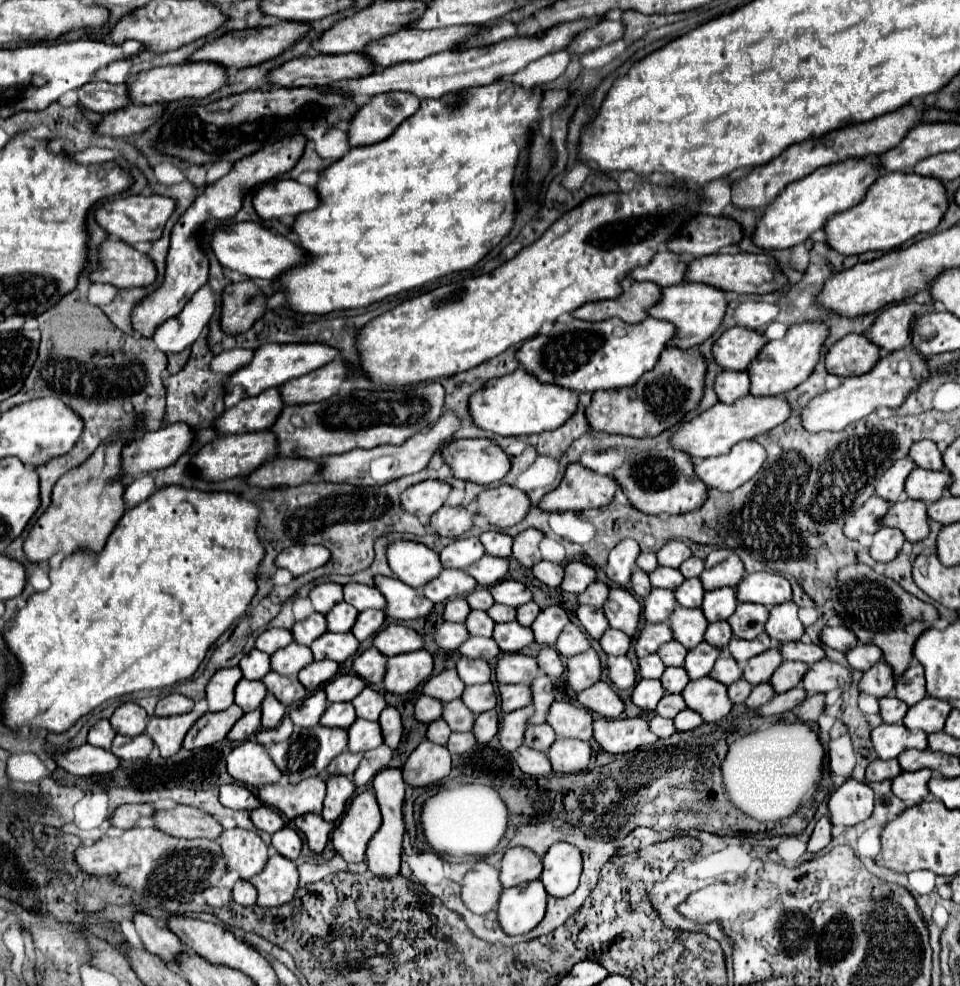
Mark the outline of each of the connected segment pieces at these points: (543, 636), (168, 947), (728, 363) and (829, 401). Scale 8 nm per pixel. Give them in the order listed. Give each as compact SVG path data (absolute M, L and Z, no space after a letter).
M552 605L552 607L542 609L542 613L538 615L538 619L532 623L532 631L534 631L534 637L536 637L538 643L554 645L556 643L556 637L560 635L560 631L568 623L570 623L568 613L562 607Z
M136 911L132 921L134 921L134 927L136 927L144 947L150 953L156 953L158 957L162 957L166 963L174 965L176 955L180 951L184 951L184 947L182 947L180 939L168 929L166 921L158 919L158 917L152 917L144 911Z
M732 327L722 333L722 337L714 343L712 351L724 369L748 369L748 361L760 353L766 345L766 337L760 331L748 327Z
M916 347L898 349L896 353L888 353L884 359L880 359L872 371L858 377L846 377L838 389L814 397L802 411L802 425L812 433L840 431L846 425L874 413L880 407L898 409L910 393L918 391L918 387L928 379L928 375L930 375L928 359L916 353Z

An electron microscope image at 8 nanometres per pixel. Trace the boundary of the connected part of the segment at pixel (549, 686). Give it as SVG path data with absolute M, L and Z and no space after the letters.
M540 673L532 683L532 703L536 707L534 715L530 717L530 723L544 723L548 717L548 709L554 703L554 679L546 673Z

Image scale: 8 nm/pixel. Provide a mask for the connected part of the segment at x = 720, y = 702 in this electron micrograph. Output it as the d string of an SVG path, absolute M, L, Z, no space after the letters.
M702 677L690 681L688 687L682 691L682 697L688 709L694 709L702 715L704 721L720 721L732 709L732 701L728 701L728 687L720 685L720 681L712 677Z

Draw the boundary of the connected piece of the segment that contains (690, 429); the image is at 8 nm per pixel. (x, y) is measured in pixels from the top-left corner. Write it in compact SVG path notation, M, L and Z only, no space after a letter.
M742 397L732 405L716 403L708 411L700 413L692 421L684 423L682 429L678 429L670 441L674 449L682 449L694 459L706 459L714 455L724 455L732 449L732 445L744 441L744 439L754 439L776 425L782 425L792 413L792 405L784 397Z

